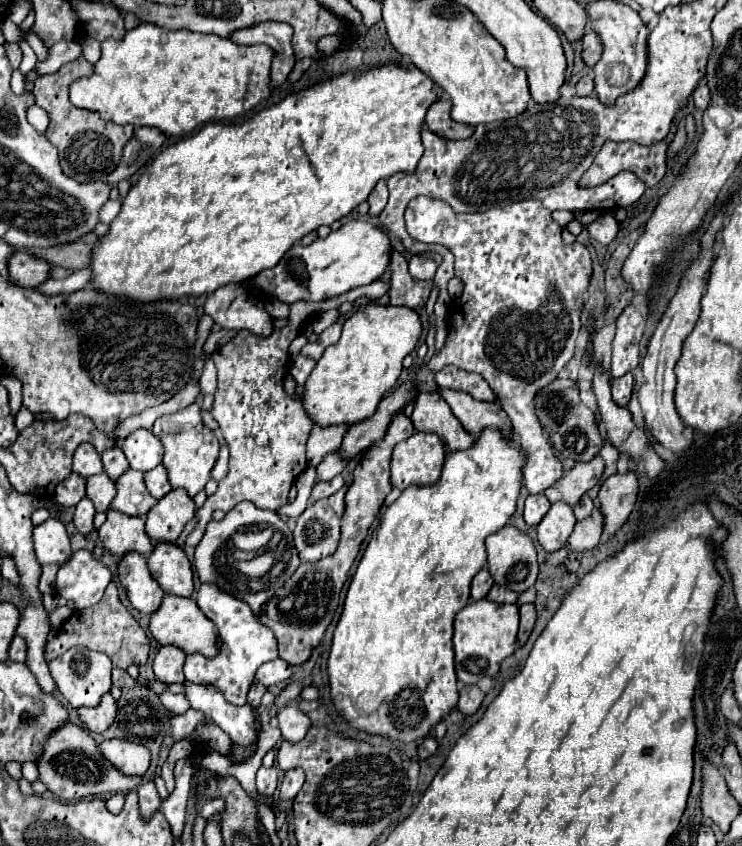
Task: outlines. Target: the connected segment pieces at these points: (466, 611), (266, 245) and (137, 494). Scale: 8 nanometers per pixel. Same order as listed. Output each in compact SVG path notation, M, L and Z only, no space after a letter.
M487 599L471 601L455 617L455 669L457 679L465 685L473 685L485 675L495 675L505 657L513 655L519 627L519 609L517 605L501 605Z
M385 65L369 71L359 73L345 73L341 77L327 79L319 85L311 85L285 97L277 105L271 105L263 111L259 111L255 117L237 121L237 123L207 123L199 133L181 139L169 147L165 147L155 161L145 169L145 173L139 177L139 181L129 189L127 197L123 199L119 215L111 221L109 231L101 235L93 247L89 269L93 273L89 287L97 293L113 295L113 297L125 297L131 301L151 303L151 301L177 301L183 297L201 297L207 293L213 293L215 289L229 285L229 283L241 283L249 277L255 277L259 271L275 267L279 259L285 255L287 249L291 249L295 243L301 241L303 235L315 231L321 225L331 225L333 221L349 215L351 209L355 209L359 203L363 203L369 193L373 191L375 183L379 179L389 179L393 173L405 171L411 173L417 167L417 161L423 155L423 143L421 143L421 123L425 119L425 113L429 105L437 99L433 93L433 81L429 83L429 77L421 73L419 69L403 71L397 65Z
M127 469L117 481L117 495L111 501L111 509L125 515L145 515L157 499L151 497L143 483L143 473Z

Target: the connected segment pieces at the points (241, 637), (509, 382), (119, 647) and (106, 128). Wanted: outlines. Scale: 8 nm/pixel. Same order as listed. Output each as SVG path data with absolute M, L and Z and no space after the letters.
M203 583L199 587L197 605L219 629L221 647L219 647L217 657L205 657L201 653L187 655L185 667L183 667L185 679L191 683L215 685L217 689L223 689L225 697L233 705L245 705L247 693L249 693L253 679L255 679L255 671L263 663L277 659L277 641L273 637L273 631L269 631L265 625L259 623L259 619L253 615L253 611L249 609L249 605L245 601L231 597L213 585Z
M415 197L405 211L405 225L413 239L449 247L455 255L455 275L465 283L463 295L455 299L449 309L449 323L453 321L453 331L447 335L441 353L429 359L429 371L435 373L445 365L457 365L465 371L479 373L489 383L501 407L509 415L515 435L519 435L519 445L525 453L523 485L529 493L543 493L559 481L564 472L535 417L533 397L541 387L551 383L573 357L575 341L581 329L579 317L583 309L583 293L587 291L591 279L589 249L579 243L563 245L561 227L551 219L551 211L537 199L493 207L483 213L459 215L445 201Z
M113 581L107 585L105 595L97 605L93 605L89 609L83 609L83 611L75 611L61 625L61 629L57 631L57 637L53 641L49 641L47 647L45 647L45 659L53 661L55 657L63 655L69 649L69 645L83 645L83 647L87 647L91 651L107 653L109 659L113 661L113 667L123 669L123 671L133 663L145 665L147 657L149 657L149 637L139 627L139 623L131 617L127 607L119 601L117 587L115 587Z
M79 57L79 59L63 65L57 73L47 75L45 79L37 79L35 85L33 85L35 103L39 107L43 107L49 113L49 119L51 119L45 137L49 139L51 145L57 147L59 163L61 163L63 173L67 177L73 177L73 179L81 181L81 183L105 181L103 177L113 173L113 169L121 161L123 147L129 143L129 139L135 133L133 125L107 123L107 121L101 119L101 115L97 111L77 109L75 105L71 105L71 101L69 101L71 81L81 79L85 75L93 75L93 65L85 57Z

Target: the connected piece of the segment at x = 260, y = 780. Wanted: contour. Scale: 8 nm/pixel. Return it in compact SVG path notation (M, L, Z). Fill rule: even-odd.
M261 767L259 771L257 771L257 791L263 795L263 797L269 797L269 795L273 795L275 793L275 789L277 789L277 769L275 767L271 767L271 769L265 769L265 767Z

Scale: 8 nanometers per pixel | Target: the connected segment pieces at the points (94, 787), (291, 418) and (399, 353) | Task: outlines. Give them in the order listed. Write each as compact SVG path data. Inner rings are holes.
M65 723L61 725L61 729L55 729L53 733L49 733L49 741L45 741L45 749L41 757L35 761L35 765L39 769L39 781L45 783L45 787L61 801L77 801L81 797L101 795L101 793L133 791L141 783L141 777L121 775L99 753L95 739L87 735L85 729L73 723Z
M380 279L344 293L343 295L323 301L323 303L305 303L297 301L291 305L289 323L273 331L269 337L259 337L249 331L239 331L229 343L215 349L213 353L205 353L203 345L207 341L214 324L213 319L203 315L197 326L197 343L195 343L195 371L193 377L199 379L207 359L211 359L217 367L217 383L219 391L213 403L213 417L221 425L225 443L229 447L229 475L219 483L219 489L207 497L203 507L199 507L197 517L199 523L195 531L187 537L187 545L195 547L205 531L205 525L211 521L211 513L215 509L229 511L239 501L251 501L259 509L271 509L287 503L287 495L295 479L307 469L305 443L311 431L311 421L305 415L299 401L291 399L283 389L283 379L289 373L289 343L299 335L299 329L311 321L313 315L319 315L327 309L335 309L341 303L353 302L366 296L372 299L382 297L390 289L390 283Z
M367 305L357 309L345 321L341 339L325 349L309 375L303 393L303 407L309 417L323 427L339 423L353 425L371 417L377 403L395 387L403 371L403 359L417 347L421 331L419 313L409 307Z

